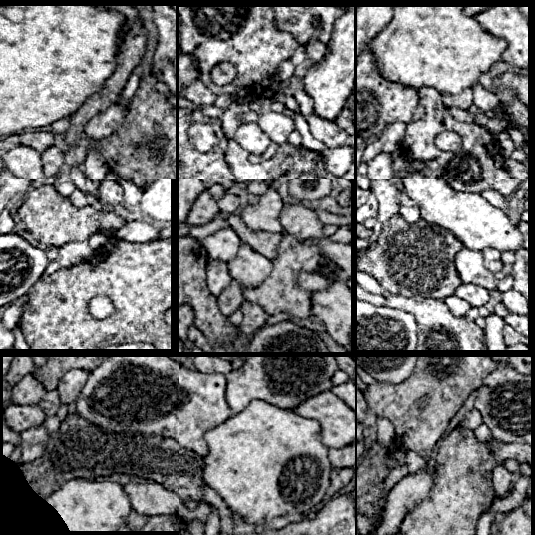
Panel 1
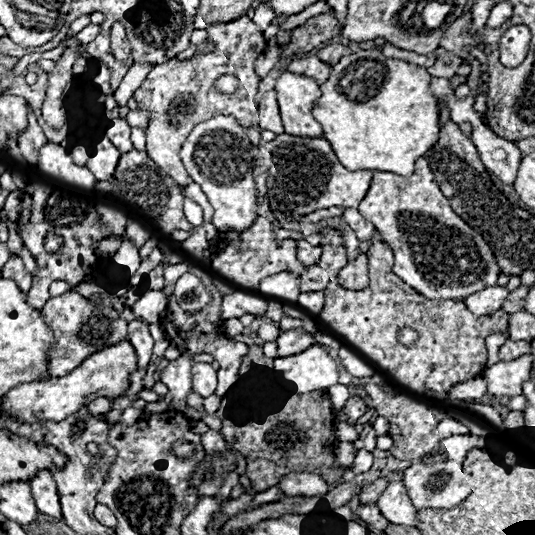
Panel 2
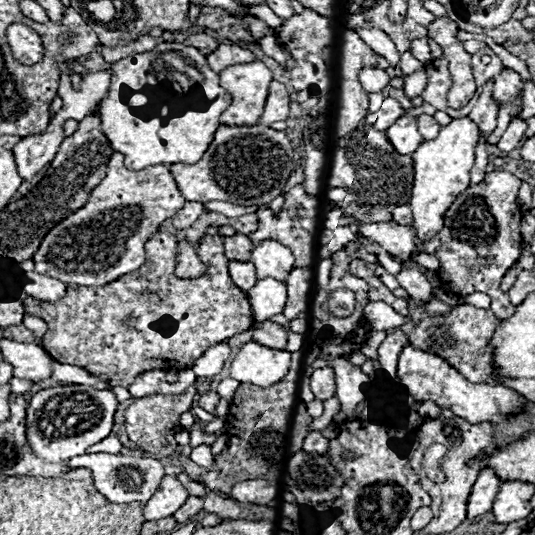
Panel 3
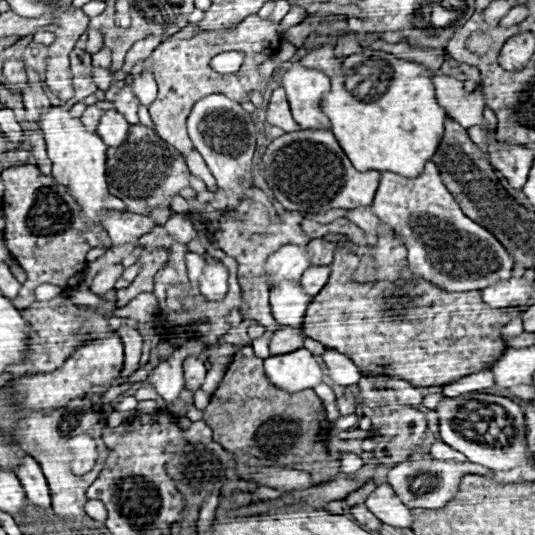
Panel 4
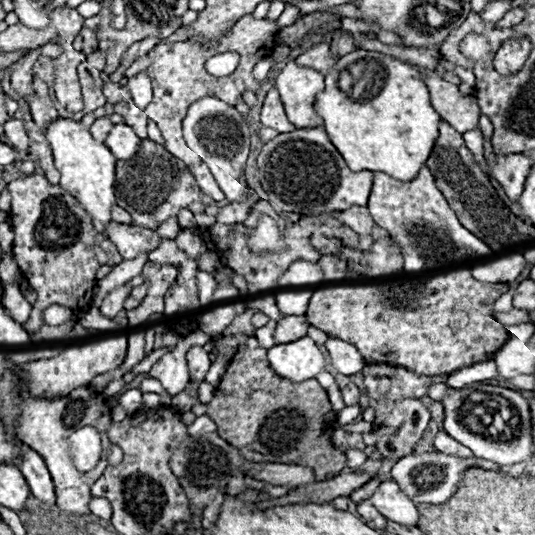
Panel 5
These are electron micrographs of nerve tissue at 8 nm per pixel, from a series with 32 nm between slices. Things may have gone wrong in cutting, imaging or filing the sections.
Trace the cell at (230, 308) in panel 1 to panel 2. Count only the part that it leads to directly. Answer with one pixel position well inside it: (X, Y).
(314, 279)

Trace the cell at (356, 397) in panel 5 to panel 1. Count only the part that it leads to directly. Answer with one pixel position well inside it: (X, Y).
(110, 192)

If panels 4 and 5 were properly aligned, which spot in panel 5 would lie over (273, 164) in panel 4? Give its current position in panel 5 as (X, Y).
(268, 165)

